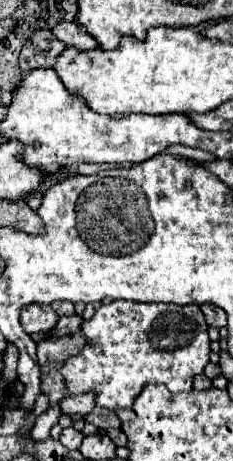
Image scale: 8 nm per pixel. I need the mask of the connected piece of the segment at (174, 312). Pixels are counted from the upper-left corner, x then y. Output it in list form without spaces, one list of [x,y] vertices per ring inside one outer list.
[[[113,301],[109,305],[101,305],[93,319],[83,323],[83,333],[89,343],[85,349],[63,365],[65,385],[69,385],[69,393],[97,393],[97,405],[107,407],[111,411],[125,409],[133,403],[133,397],[141,393],[141,387],[147,381],[163,383],[171,393],[193,389],[193,377],[203,373],[203,367],[209,363],[209,335],[205,315],[197,305],[171,305],[171,303],[139,303],[139,301]]]

